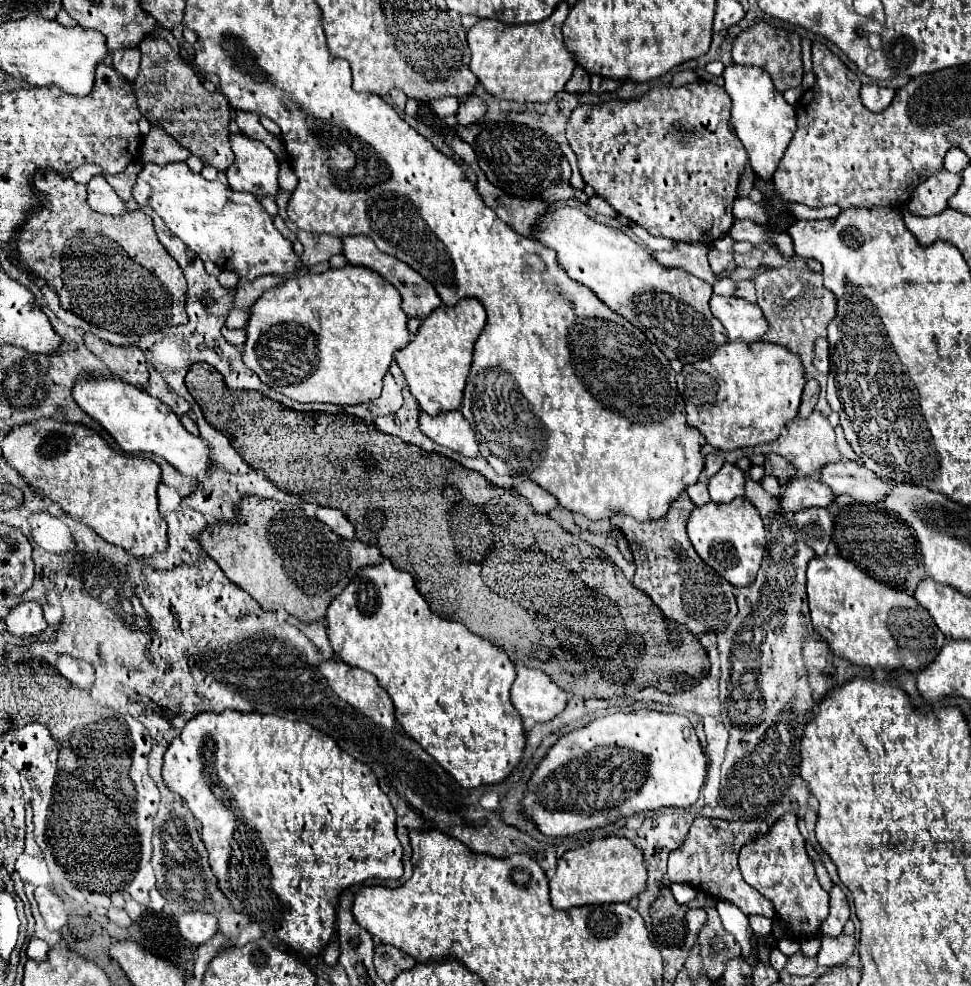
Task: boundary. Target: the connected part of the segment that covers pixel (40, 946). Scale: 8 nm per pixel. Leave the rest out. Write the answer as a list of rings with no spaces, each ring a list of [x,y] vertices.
[[[31,939],[29,947],[27,947],[27,955],[29,959],[35,959],[35,961],[45,961],[47,959],[47,953],[49,953],[49,945],[41,939]]]

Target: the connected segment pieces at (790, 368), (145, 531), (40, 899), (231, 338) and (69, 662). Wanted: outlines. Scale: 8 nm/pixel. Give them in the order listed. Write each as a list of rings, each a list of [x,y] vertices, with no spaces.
[[[729,341],[725,345],[719,345],[709,359],[683,365],[681,373],[677,375],[677,387],[685,401],[687,423],[697,427],[711,447],[731,451],[767,443],[779,437],[779,431],[785,427],[785,423],[797,417],[801,393],[805,387],[805,369],[801,365],[801,359],[795,353],[791,353],[785,345],[765,341],[757,343]]]
[[[41,419],[11,429],[3,439],[1,455],[29,485],[41,489],[43,497],[57,503],[69,517],[91,527],[107,543],[125,549],[133,557],[151,557],[167,551],[167,523],[157,511],[157,485],[161,483],[161,469],[155,461],[121,455],[113,451],[95,431],[55,419]]]
[[[37,887],[35,901],[39,903],[39,911],[47,923],[47,929],[59,931],[67,923],[67,919],[69,919],[67,907],[65,907],[63,899],[53,893],[51,887]]]
[[[223,327],[223,337],[225,337],[231,345],[237,345],[237,347],[243,347],[245,341],[247,341],[245,329],[227,329],[227,327]]]
[[[57,655],[57,671],[69,679],[73,685],[81,687],[81,689],[89,689],[93,685],[93,667],[83,661],[83,659],[75,659],[75,657],[69,657],[69,655]]]

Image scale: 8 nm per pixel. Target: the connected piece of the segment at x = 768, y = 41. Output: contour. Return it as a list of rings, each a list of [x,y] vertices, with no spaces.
[[[759,19],[753,21],[745,31],[741,31],[733,41],[733,61],[741,65],[757,65],[765,69],[777,91],[785,91],[789,87],[799,87],[803,81],[803,63],[801,63],[801,45],[799,35],[795,31],[773,27],[771,23]]]

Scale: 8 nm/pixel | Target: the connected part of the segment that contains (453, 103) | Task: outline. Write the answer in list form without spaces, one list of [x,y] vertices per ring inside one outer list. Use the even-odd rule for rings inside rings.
[[[447,97],[443,101],[433,101],[433,109],[435,113],[439,113],[439,117],[449,117],[449,115],[457,115],[461,101],[455,97]]]

